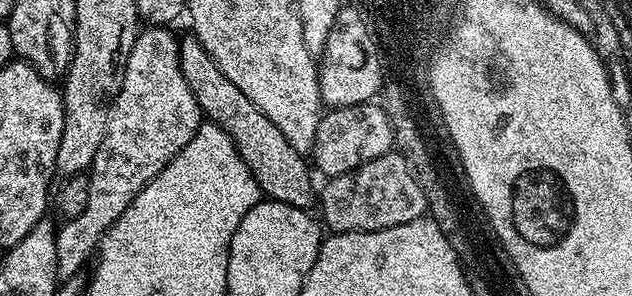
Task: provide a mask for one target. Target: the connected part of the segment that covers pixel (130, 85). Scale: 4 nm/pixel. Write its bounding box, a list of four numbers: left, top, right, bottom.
[56,27,203,278]

